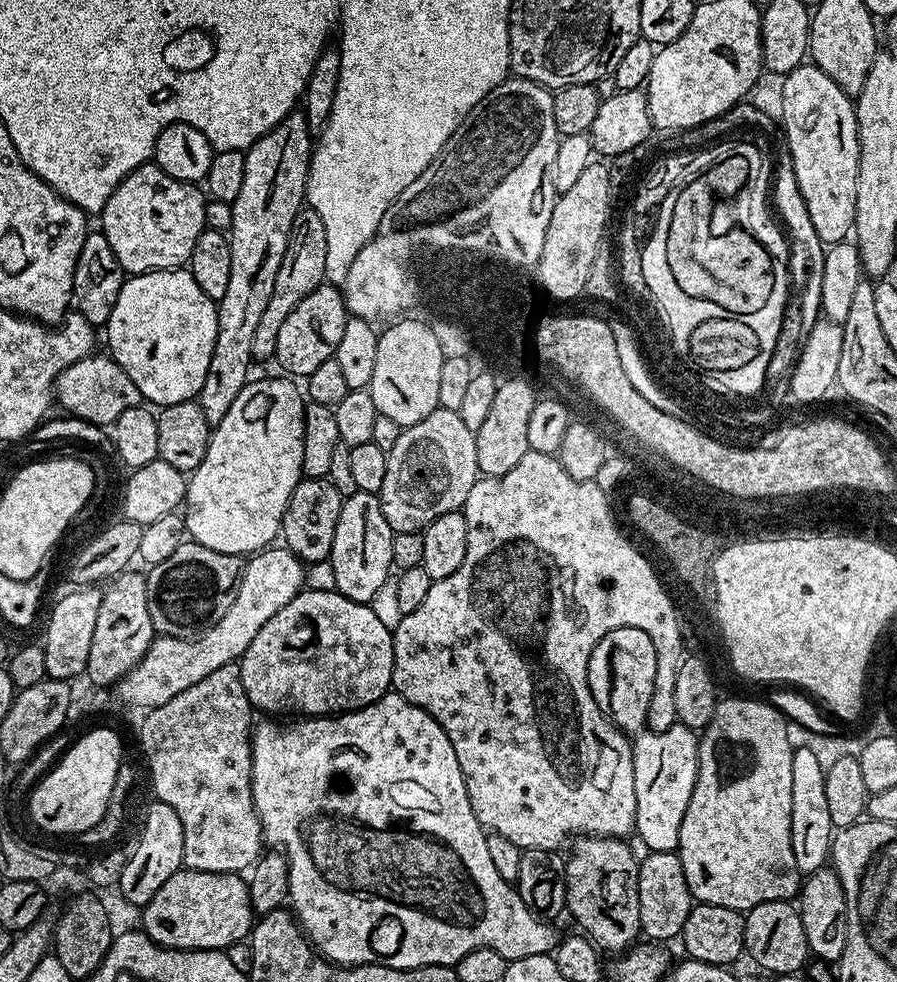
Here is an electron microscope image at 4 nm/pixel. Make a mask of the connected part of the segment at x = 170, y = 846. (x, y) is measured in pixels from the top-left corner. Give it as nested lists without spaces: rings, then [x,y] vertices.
[[[152,802],[144,816],[144,829],[140,832],[140,841],[131,849],[131,856],[120,878],[119,888],[130,902],[139,906],[148,904],[150,898],[154,898],[154,894],[162,890],[163,884],[175,872],[181,871],[184,863],[183,837],[182,818],[178,818],[178,814],[174,814],[170,806]]]

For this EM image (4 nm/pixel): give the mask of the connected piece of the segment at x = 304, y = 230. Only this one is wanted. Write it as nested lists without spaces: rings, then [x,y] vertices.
[[[301,207],[300,213],[294,218],[288,235],[286,254],[282,258],[282,266],[278,266],[278,278],[274,278],[274,294],[270,294],[270,303],[262,313],[262,319],[254,330],[254,339],[250,345],[253,361],[260,362],[267,358],[275,357],[278,346],[278,330],[282,330],[282,322],[290,315],[290,310],[306,298],[320,284],[325,283],[326,258],[326,226],[322,226],[320,213],[313,208]]]

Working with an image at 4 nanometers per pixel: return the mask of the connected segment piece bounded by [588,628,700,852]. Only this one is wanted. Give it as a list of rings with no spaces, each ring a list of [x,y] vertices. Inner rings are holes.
[[[637,628],[610,630],[590,654],[588,681],[594,702],[617,728],[628,734],[644,731],[632,740],[635,835],[646,842],[649,852],[677,851],[680,847],[682,818],[686,814],[686,806],[690,806],[690,794],[694,794],[700,742],[693,729],[679,722],[665,732],[645,730],[656,681],[656,651],[654,642],[650,642],[650,634]]]

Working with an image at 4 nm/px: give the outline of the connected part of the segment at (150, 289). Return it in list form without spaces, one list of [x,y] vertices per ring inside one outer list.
[[[184,266],[132,274],[125,279],[106,325],[107,351],[130,374],[130,382],[138,386],[149,405],[177,404],[199,397],[210,370],[210,354],[214,354],[217,307],[217,301],[205,294]]]

